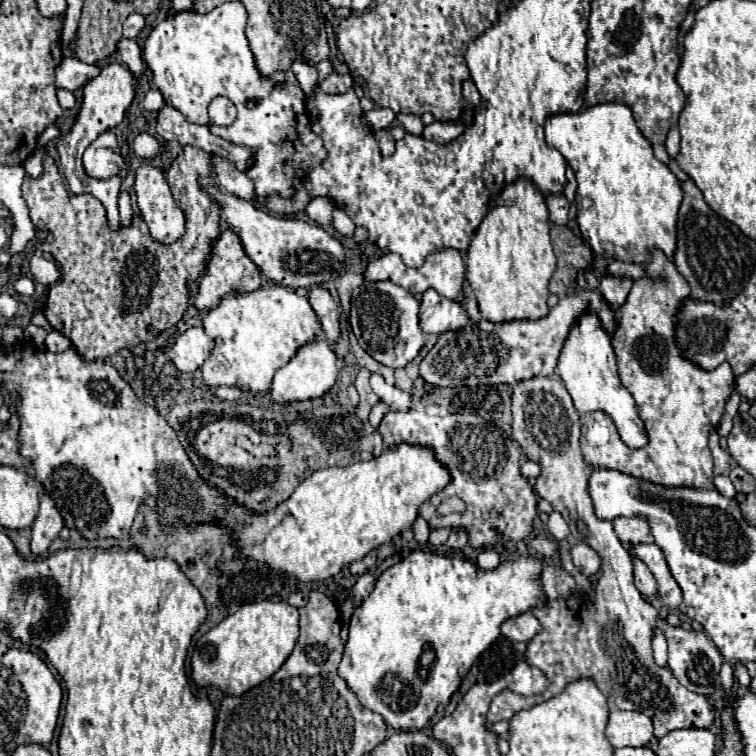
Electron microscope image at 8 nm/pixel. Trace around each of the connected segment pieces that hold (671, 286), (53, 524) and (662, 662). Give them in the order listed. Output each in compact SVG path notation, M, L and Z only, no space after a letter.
M653 250L651 262L645 266L645 276L633 282L633 288L627 296L627 302L619 308L621 310L621 326L617 326L617 334L613 336L613 348L617 356L619 376L623 386L631 392L631 396L637 402L639 418L645 424L647 430L647 446L641 450L629 450L621 438L617 438L617 432L613 430L613 424L609 424L609 432L599 434L599 420L597 414L583 416L583 438L581 438L581 450L589 464L595 468L611 468L619 470L623 474L649 480L663 486L697 486L697 488L713 488L713 456L709 449L709 435L711 430L717 428L723 412L725 402L735 390L735 378L731 372L731 366L725 362L717 370L697 370L697 366L689 366L685 358L677 358L677 344L673 342L673 310L677 310L677 302L681 298L689 296L689 284L681 274L675 270L673 262L661 252Z
M49 494L41 496L41 508L33 524L33 534L31 534L31 550L41 556L47 552L49 544L57 538L59 530L63 528L63 516L59 508L55 506L53 498Z
M656 628L652 637L652 650L655 652L655 662L659 666L667 666L667 638Z

